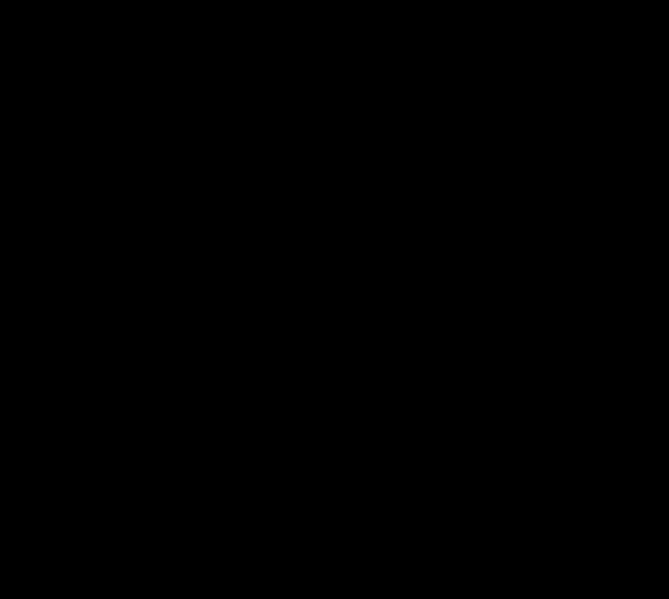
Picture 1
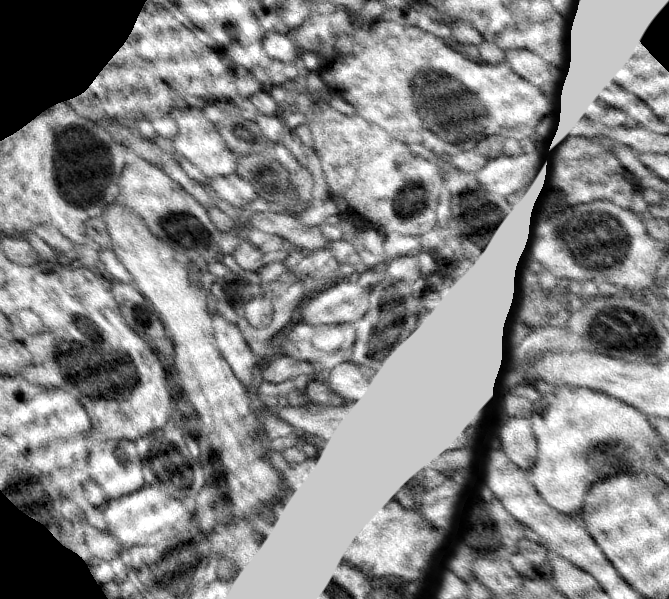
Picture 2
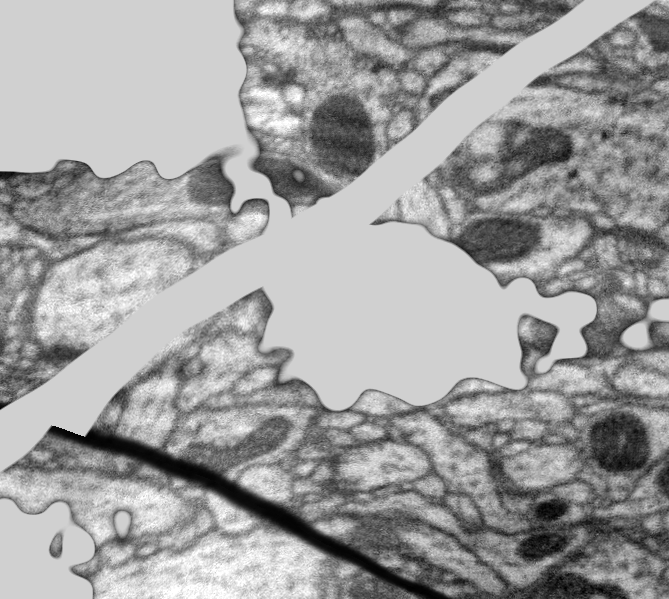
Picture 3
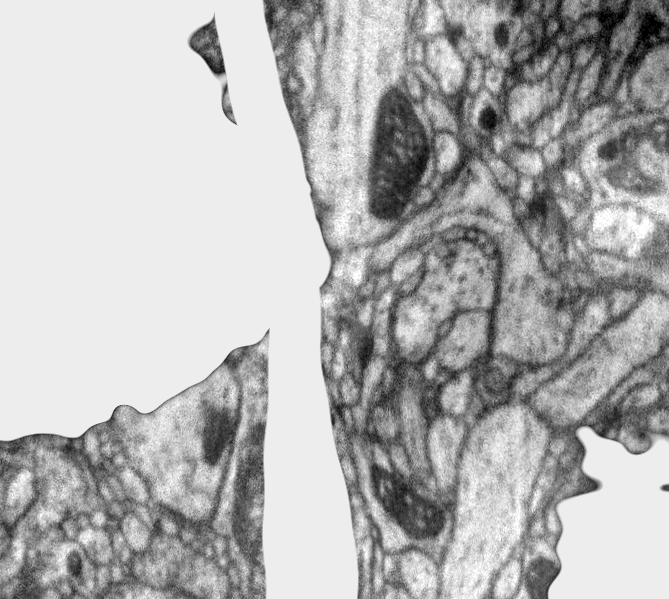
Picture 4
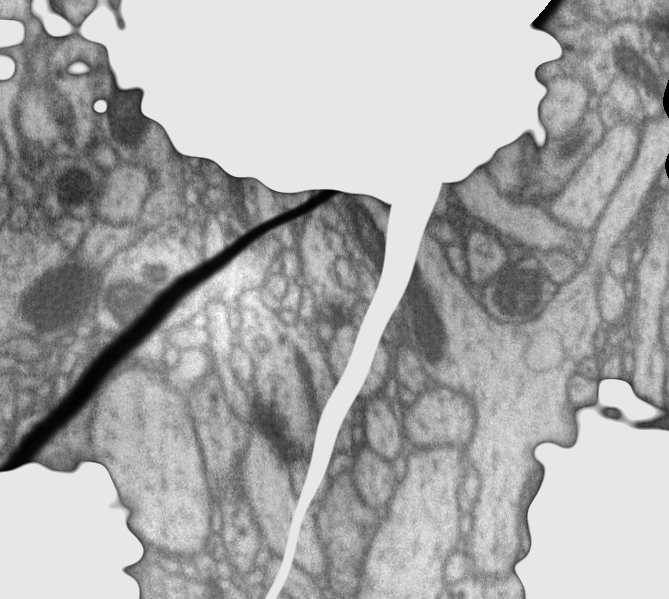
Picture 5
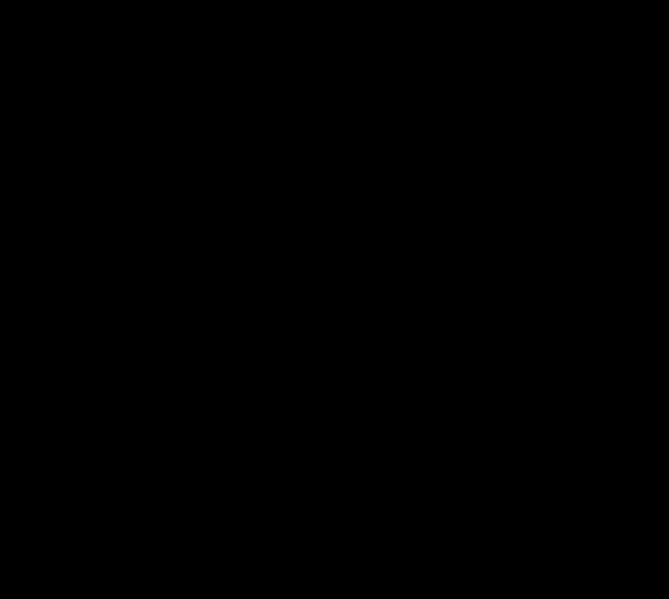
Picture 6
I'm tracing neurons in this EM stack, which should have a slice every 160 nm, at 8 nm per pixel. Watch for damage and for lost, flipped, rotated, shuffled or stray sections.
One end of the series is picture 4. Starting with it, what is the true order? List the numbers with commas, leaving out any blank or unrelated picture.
4, 5, 3, 2

